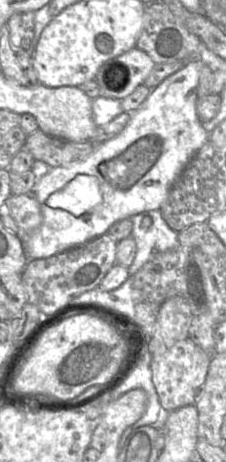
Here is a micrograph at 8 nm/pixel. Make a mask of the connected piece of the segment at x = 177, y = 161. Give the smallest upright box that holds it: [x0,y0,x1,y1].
[21,58,210,259]

